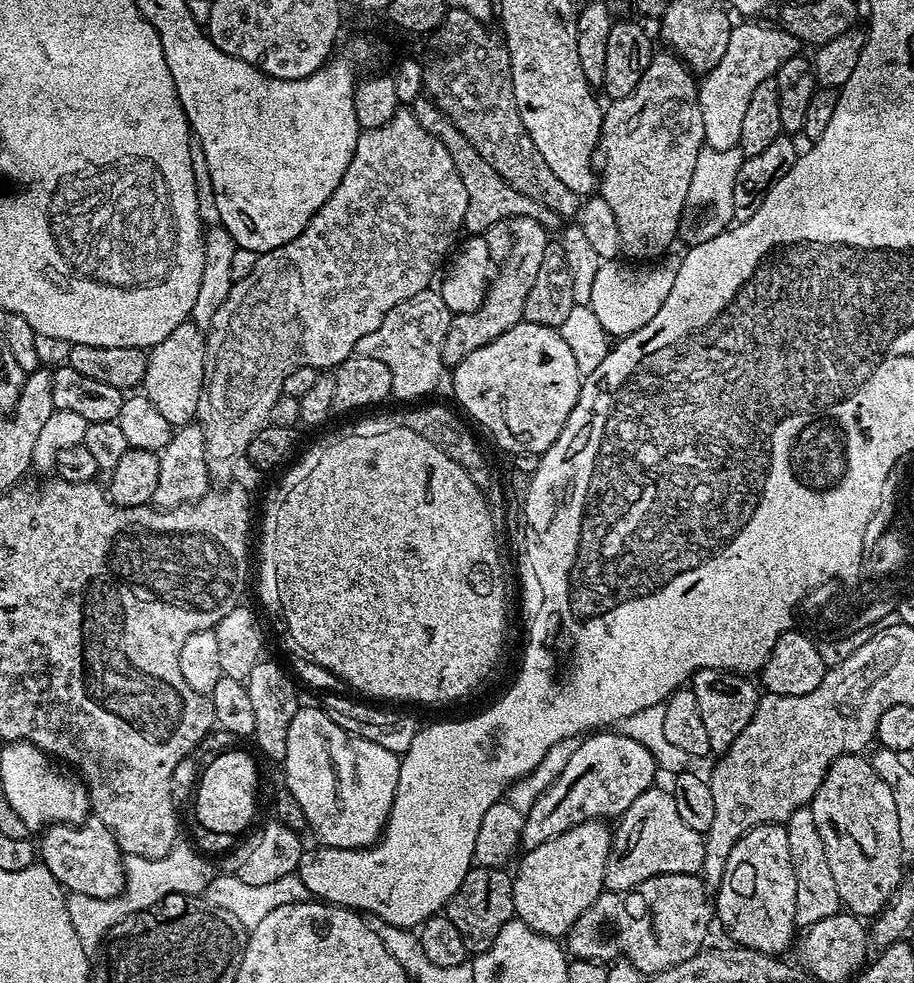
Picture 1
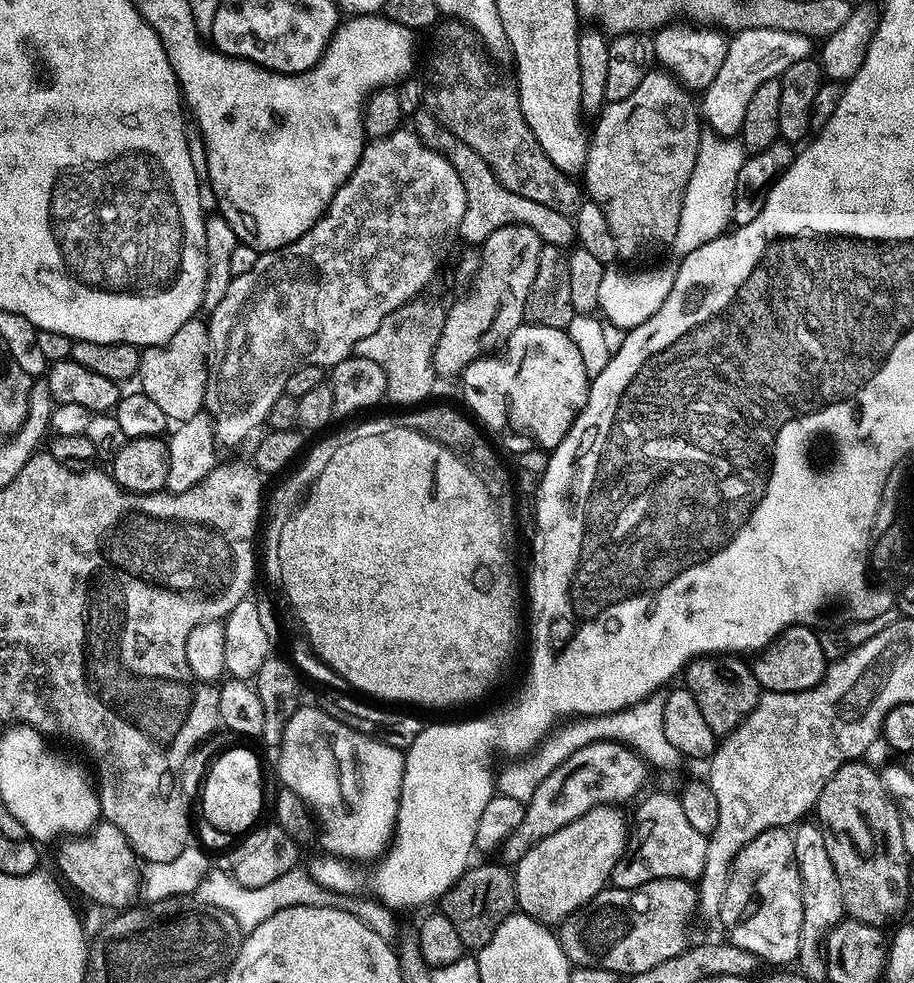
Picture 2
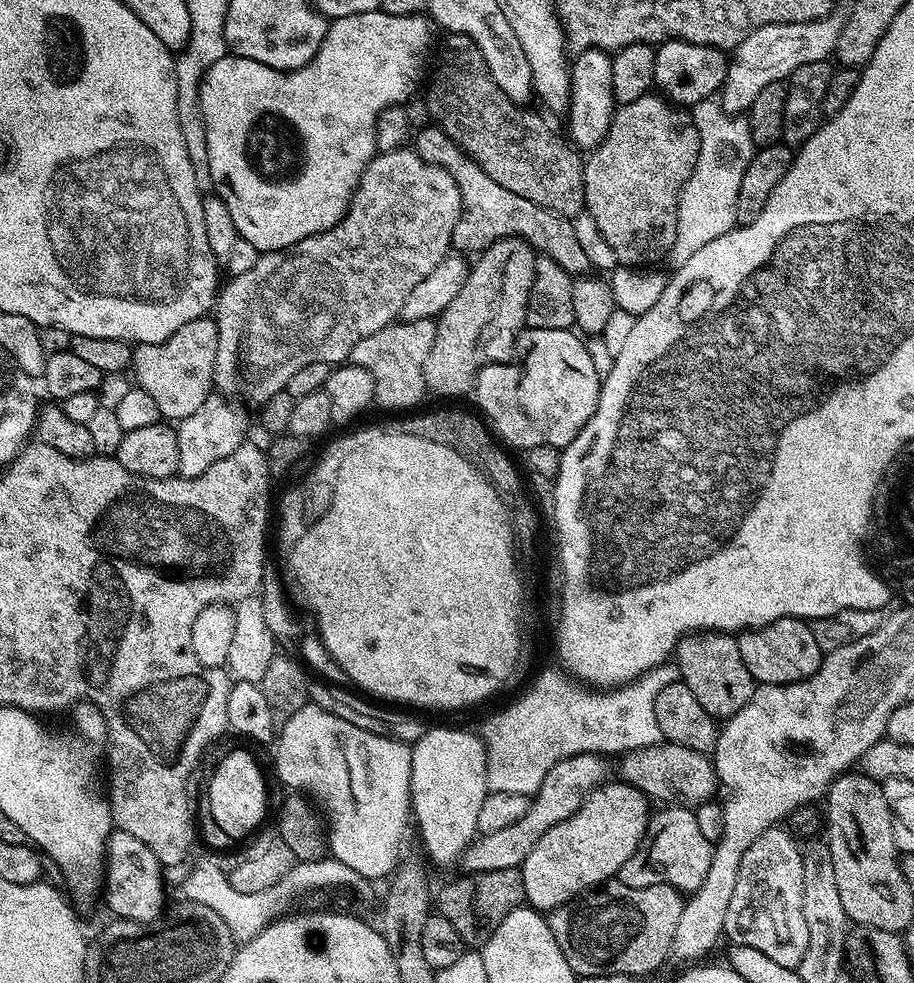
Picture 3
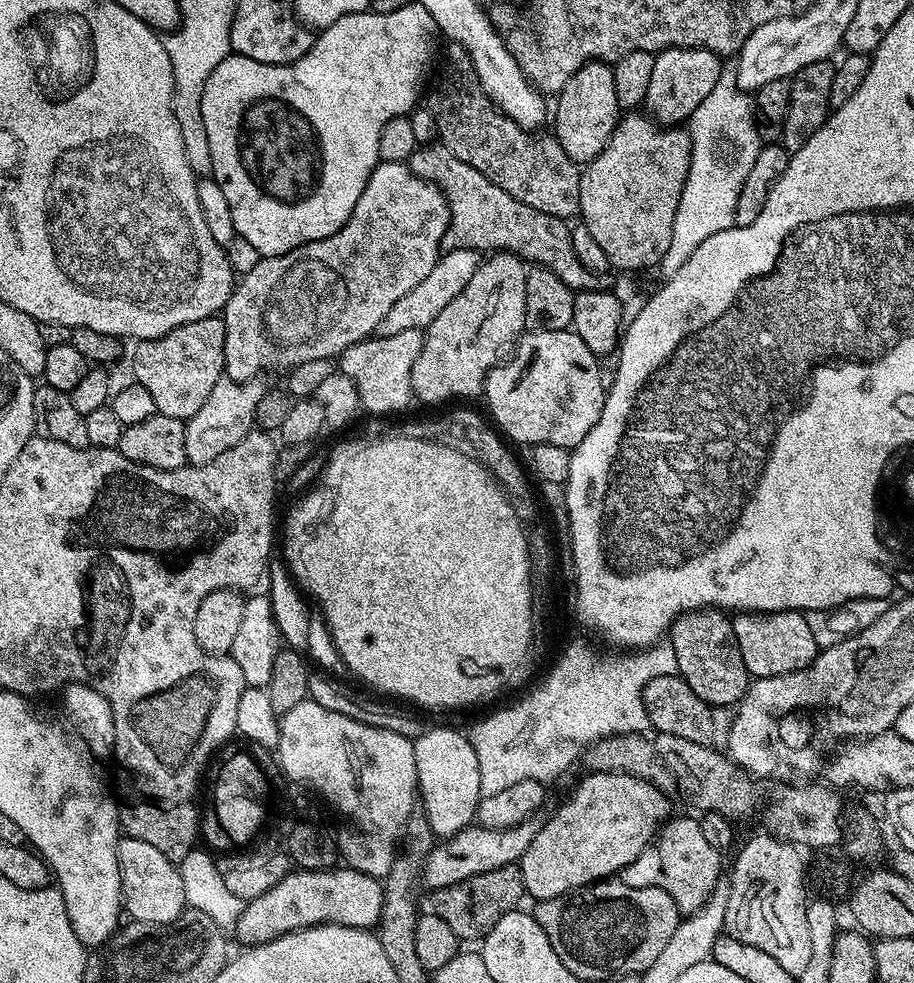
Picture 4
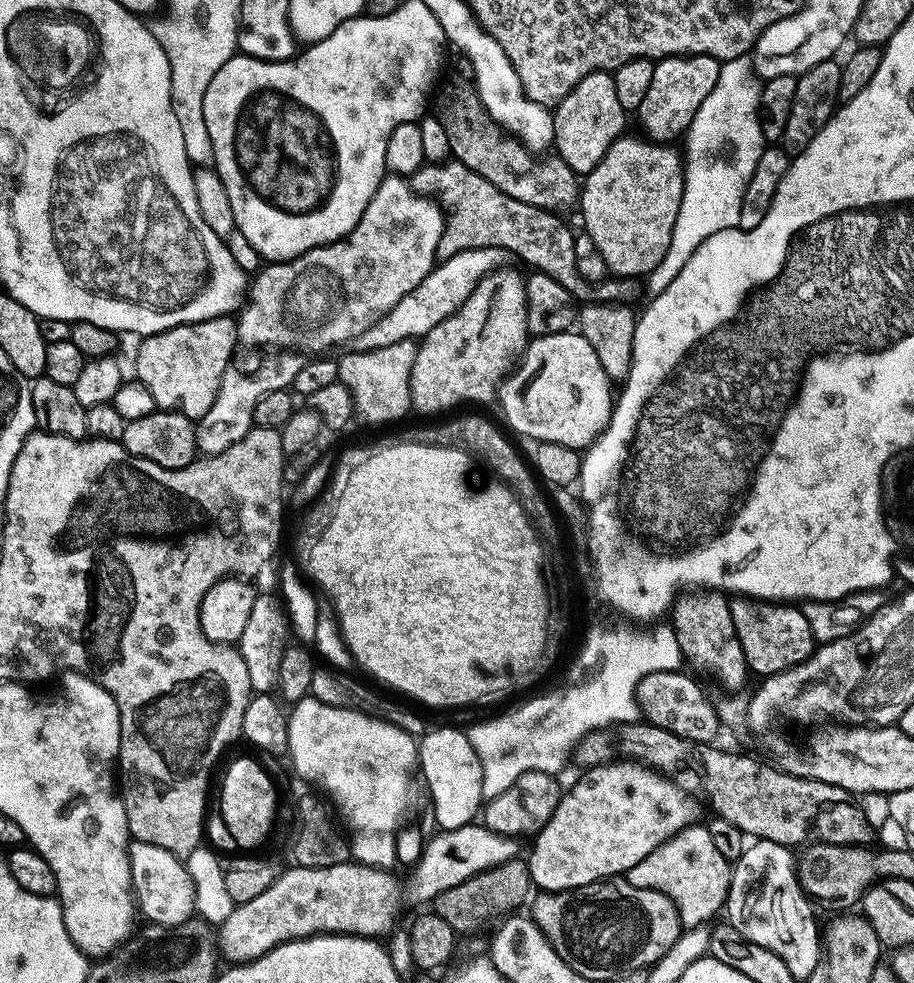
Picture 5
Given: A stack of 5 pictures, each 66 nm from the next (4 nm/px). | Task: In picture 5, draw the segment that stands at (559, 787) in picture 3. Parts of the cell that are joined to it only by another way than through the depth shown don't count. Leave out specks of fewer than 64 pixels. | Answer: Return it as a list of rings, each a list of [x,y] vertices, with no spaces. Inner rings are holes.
[[[480,822],[437,831],[425,844],[428,845],[412,872],[412,892],[425,902],[431,902],[438,894],[466,882],[470,877],[518,856],[517,841],[513,837],[498,834]]]

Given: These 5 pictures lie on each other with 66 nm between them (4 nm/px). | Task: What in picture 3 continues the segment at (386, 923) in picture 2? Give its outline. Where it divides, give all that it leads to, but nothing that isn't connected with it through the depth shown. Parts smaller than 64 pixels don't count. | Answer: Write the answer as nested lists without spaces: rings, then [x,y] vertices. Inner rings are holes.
[[[331,856],[318,859],[314,862],[297,861],[289,873],[282,878],[282,882],[276,883],[267,891],[259,894],[239,894],[234,886],[230,885],[227,874],[216,867],[213,860],[208,859],[198,863],[188,874],[183,877],[184,884],[183,897],[187,900],[199,902],[204,906],[215,910],[221,915],[222,920],[229,927],[230,932],[237,943],[248,943],[257,936],[258,933],[267,927],[273,919],[283,917],[292,902],[302,894],[312,892],[316,889],[324,890],[330,888],[350,888],[362,902],[372,902],[376,898],[373,881],[358,874],[350,866],[343,865],[339,860]]]

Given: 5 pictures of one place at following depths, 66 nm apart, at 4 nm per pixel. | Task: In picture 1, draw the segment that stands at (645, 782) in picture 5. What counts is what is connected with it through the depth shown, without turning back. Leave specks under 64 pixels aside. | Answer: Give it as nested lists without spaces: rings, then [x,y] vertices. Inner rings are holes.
[[[603,819],[587,820],[546,842],[542,846],[534,846],[527,849],[519,857],[520,869],[514,872],[512,889],[514,890],[514,906],[516,907],[515,919],[521,920],[526,926],[530,926],[539,936],[553,938],[567,937],[572,924],[578,920],[578,914],[594,902],[600,893],[605,891],[604,875],[610,857],[613,855],[612,832],[607,828]]]

